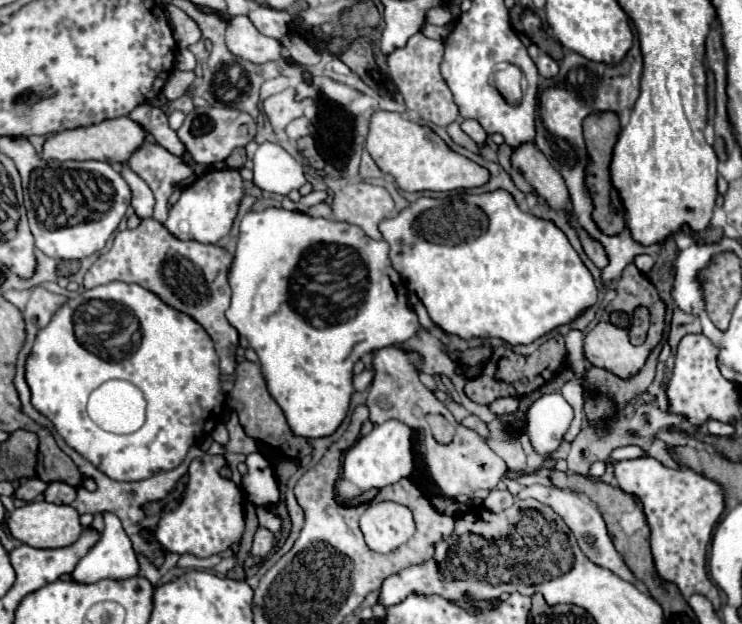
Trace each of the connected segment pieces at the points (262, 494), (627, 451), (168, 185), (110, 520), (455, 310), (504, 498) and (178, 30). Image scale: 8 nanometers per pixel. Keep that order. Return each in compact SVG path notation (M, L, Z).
M253 452L247 456L245 464L247 464L247 474L243 476L241 488L247 494L249 502L261 508L277 506L281 496L279 496L279 488L277 488L273 470L269 462L265 460L265 456L261 456L259 452Z
M623 446L623 448L617 448L615 452L613 452L613 462L617 462L617 460L625 460L625 458L639 458L639 456L645 456L647 452L645 450L641 450L639 446Z
M145 142L131 158L129 158L129 168L137 172L153 190L155 194L155 214L153 218L159 222L167 220L167 204L169 196L177 190L181 182L193 176L193 170L177 156L169 154L163 146L159 144L149 144Z
M103 514L105 516L105 530L101 534L101 538L97 540L97 544L77 562L75 570L69 574L75 582L99 582L105 578L115 578L115 580L123 580L123 578L131 578L139 572L139 562L135 556L135 550L131 546L131 540L127 538L127 534L121 528L121 522L115 514Z
M505 192L457 194L455 200L419 198L397 216L379 224L379 232L391 246L389 260L417 294L429 318L447 334L463 340L501 338L511 346L531 344L561 324L569 324L581 310L597 302L595 282L569 244L567 236L549 220L523 212L515 198Z
M491 490L483 500L483 506L491 512L501 512L515 502L515 496L509 490Z
M173 4L167 6L167 18L171 22L171 28L173 28L173 34L175 34L179 48L187 48L189 44L195 44L197 40L201 40L201 30L199 30L197 22L191 20L177 6L173 6Z

